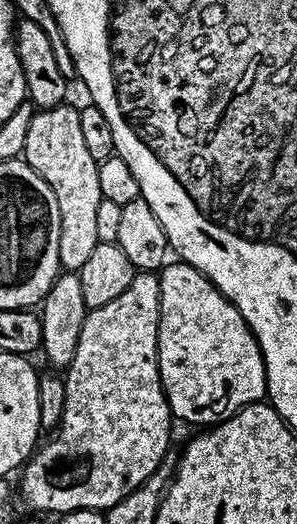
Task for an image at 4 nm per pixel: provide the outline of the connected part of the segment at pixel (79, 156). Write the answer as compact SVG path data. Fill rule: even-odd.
M71 103L40 109L32 115L21 154L45 183L57 195L57 207L61 211L61 243L59 264L64 270L77 271L93 255L93 247L100 243L97 235L97 207L104 201L99 182L99 162L89 155L81 132L79 109Z

